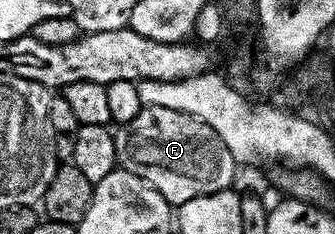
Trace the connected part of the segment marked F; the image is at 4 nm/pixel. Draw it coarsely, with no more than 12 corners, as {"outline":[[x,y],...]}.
{"outline":[[144,106],[116,129],[116,163],[173,208],[232,189],[225,140]]}

